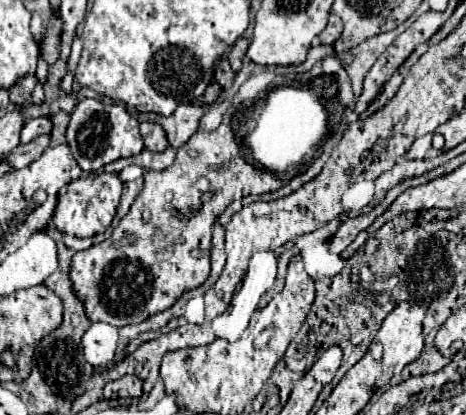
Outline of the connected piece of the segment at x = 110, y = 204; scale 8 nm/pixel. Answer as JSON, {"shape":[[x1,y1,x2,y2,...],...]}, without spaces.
{"shape":[[101,172,101,174,91,174,87,178,73,180,67,186,67,190,59,196,53,224,61,232,71,234,71,236,79,236,79,238,89,238,99,232,105,232,117,212,121,192,123,192,123,182,119,180,117,174]]}

